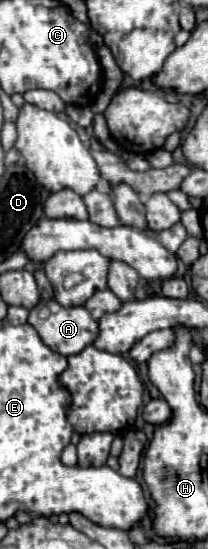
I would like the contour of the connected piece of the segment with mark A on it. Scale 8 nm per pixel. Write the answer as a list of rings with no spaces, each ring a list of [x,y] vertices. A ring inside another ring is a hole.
[[[40,301],[36,307],[30,310],[30,317],[28,317],[28,323],[38,331],[38,335],[42,337],[42,341],[62,353],[64,357],[70,357],[70,355],[76,355],[80,353],[86,345],[92,345],[98,337],[98,323],[90,317],[90,313],[80,305],[80,307],[62,307],[58,305],[56,301]]]

